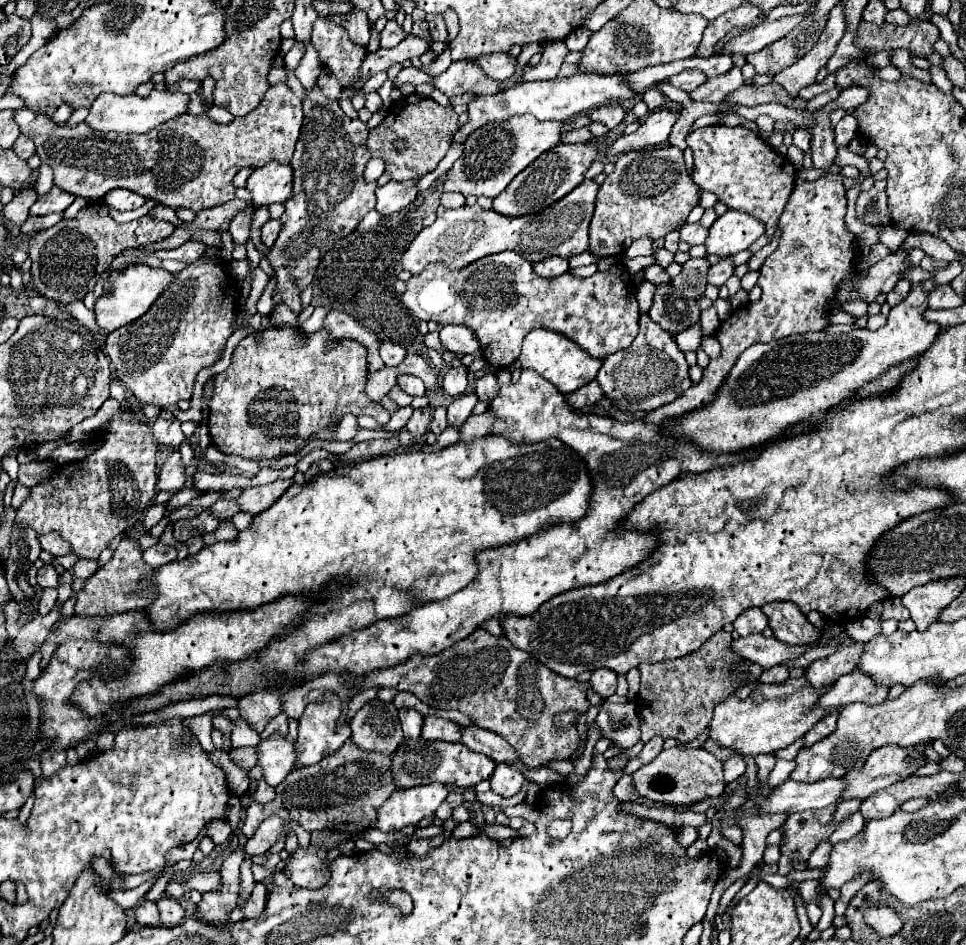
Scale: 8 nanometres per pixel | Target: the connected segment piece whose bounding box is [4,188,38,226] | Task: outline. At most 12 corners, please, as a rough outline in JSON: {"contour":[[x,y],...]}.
{"contour":[[34,188],[22,190],[4,206],[4,216],[22,226],[38,200]]}

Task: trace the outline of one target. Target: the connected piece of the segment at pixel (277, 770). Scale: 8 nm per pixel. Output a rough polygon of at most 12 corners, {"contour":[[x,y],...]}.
{"contour":[[278,734],[256,746],[268,786],[278,786],[296,760],[294,744]]}

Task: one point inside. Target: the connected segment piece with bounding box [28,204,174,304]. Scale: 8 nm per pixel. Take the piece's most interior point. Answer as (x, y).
(67, 260)

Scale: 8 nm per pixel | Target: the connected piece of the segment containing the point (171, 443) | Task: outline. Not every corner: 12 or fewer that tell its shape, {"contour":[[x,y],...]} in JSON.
{"contour":[[158,418],[152,426],[158,450],[178,448],[180,420]]}

